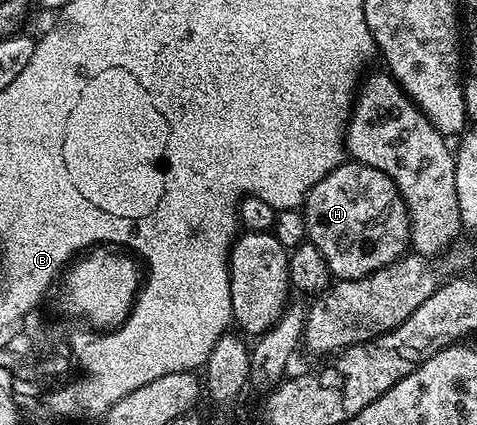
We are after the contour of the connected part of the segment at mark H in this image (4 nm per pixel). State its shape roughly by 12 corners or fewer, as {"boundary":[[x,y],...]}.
{"boundary":[[342,162],[305,195],[337,280],[406,255],[395,182]]}

